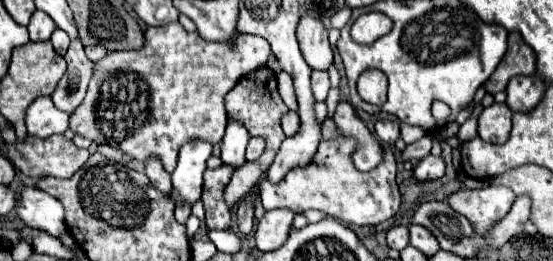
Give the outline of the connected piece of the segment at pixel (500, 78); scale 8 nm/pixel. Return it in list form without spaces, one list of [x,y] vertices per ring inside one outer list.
[[[510,32],[508,50],[506,50],[504,58],[500,60],[500,66],[492,72],[492,78],[488,78],[488,82],[484,84],[486,92],[488,94],[502,92],[512,76],[534,74],[534,70],[536,70],[534,62],[536,62],[536,54],[532,54],[532,48],[520,38],[518,32]]]

